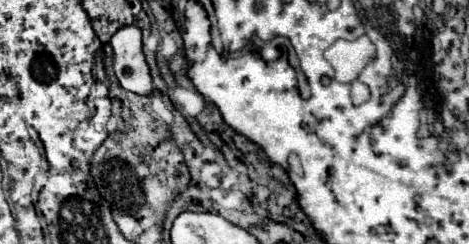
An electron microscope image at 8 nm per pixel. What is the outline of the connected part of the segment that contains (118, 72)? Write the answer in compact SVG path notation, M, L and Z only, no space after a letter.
M123 27L113 39L113 70L120 85L127 91L137 95L153 93L153 79L149 65L143 55L141 29L139 27Z

